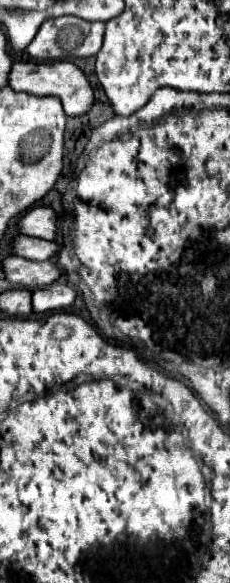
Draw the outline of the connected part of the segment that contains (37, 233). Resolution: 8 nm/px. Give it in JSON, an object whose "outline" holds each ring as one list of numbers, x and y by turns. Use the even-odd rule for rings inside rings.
{"outline":[[45,205,33,207,31,211,27,211,19,219,17,229,19,229,21,235,53,241,55,231,57,231,57,215,55,215,55,211,51,207,45,207]]}

